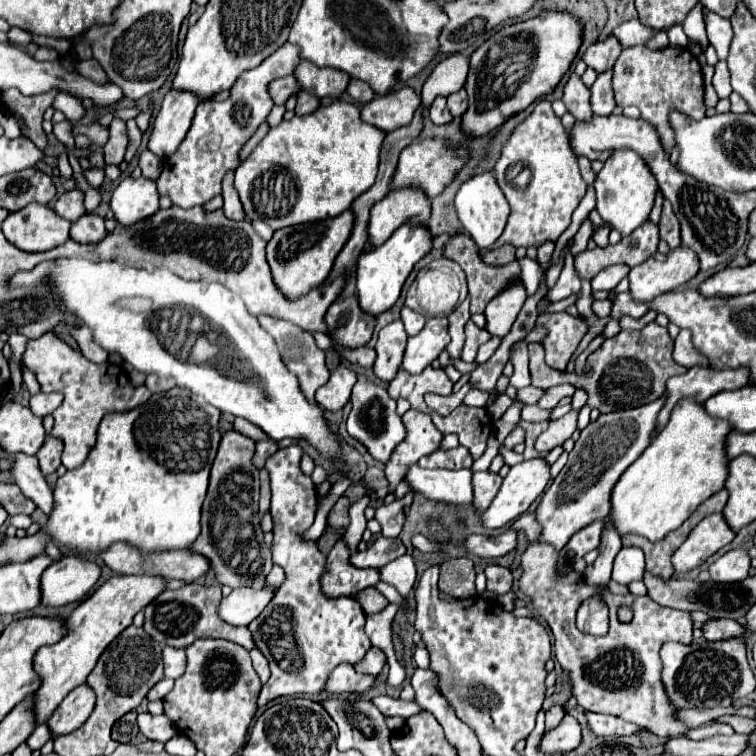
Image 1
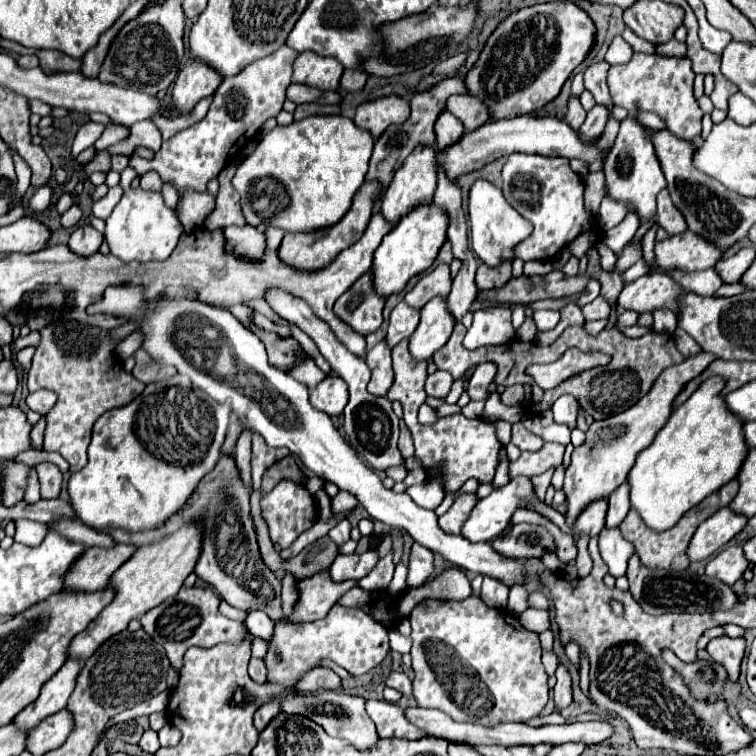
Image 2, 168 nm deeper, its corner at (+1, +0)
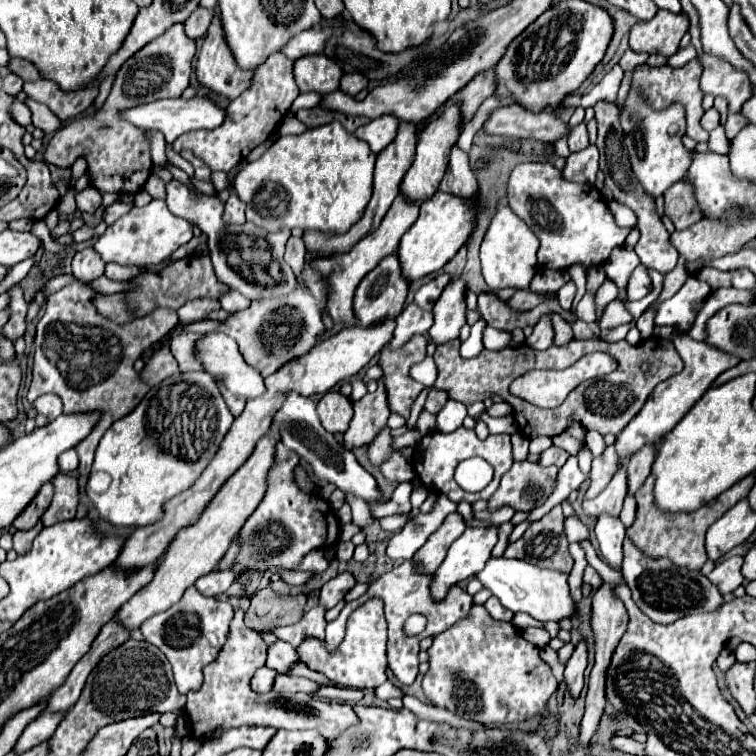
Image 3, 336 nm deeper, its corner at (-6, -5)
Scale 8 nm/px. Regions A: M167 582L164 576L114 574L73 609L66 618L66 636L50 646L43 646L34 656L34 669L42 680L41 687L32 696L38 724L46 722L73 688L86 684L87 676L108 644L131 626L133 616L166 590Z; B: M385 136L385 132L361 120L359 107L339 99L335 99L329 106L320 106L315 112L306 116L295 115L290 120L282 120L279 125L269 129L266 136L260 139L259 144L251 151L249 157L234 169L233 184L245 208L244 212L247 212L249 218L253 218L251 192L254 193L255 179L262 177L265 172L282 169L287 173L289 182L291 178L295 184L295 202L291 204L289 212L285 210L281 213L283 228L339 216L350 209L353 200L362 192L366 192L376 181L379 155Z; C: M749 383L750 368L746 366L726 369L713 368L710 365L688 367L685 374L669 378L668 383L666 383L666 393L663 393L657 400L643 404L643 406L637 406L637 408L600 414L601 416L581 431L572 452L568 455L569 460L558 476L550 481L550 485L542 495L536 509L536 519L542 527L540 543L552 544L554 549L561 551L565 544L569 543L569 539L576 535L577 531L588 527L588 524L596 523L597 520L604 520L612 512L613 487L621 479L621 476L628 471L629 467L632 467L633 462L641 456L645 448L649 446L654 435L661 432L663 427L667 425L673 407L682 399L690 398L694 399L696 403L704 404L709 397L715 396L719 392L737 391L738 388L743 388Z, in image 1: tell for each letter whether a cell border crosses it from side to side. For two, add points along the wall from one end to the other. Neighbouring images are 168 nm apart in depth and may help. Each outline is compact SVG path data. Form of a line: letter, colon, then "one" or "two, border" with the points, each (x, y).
A: one
B: one
C: two, border (666, 393), (665, 400), (657, 412), (656, 432)

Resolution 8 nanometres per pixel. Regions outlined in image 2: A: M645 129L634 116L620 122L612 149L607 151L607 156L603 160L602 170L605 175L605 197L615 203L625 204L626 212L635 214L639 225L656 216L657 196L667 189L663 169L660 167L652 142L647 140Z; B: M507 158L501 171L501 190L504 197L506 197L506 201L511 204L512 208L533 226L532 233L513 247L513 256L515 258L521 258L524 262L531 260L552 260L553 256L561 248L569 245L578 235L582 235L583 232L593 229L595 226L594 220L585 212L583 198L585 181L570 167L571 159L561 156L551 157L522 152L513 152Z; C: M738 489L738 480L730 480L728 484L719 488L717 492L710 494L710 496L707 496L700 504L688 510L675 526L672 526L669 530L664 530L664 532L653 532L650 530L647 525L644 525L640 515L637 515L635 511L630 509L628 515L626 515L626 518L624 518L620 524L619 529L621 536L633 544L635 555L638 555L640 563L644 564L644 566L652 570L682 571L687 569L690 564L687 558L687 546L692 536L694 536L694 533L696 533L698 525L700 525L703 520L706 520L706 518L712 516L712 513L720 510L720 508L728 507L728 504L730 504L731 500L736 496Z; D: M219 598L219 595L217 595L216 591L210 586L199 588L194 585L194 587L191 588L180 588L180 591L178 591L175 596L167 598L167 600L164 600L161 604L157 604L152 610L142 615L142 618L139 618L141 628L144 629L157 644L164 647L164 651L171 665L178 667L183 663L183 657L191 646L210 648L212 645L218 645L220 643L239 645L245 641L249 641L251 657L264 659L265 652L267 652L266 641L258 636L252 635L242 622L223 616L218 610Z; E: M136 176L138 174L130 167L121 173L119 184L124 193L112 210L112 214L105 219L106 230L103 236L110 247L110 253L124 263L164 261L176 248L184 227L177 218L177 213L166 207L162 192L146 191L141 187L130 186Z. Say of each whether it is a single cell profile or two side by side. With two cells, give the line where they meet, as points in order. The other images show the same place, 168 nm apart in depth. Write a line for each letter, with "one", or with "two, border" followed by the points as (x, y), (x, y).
A: one
B: one
C: one
D: one
E: one

